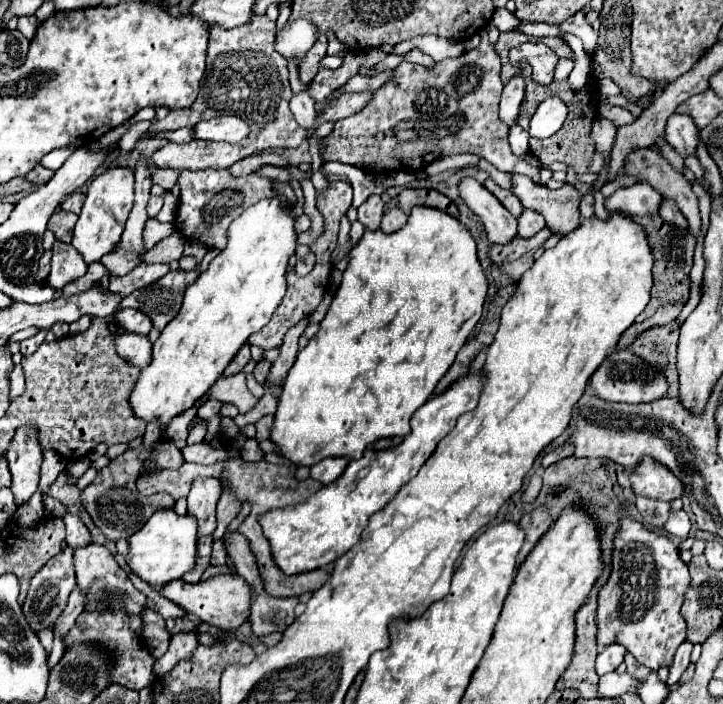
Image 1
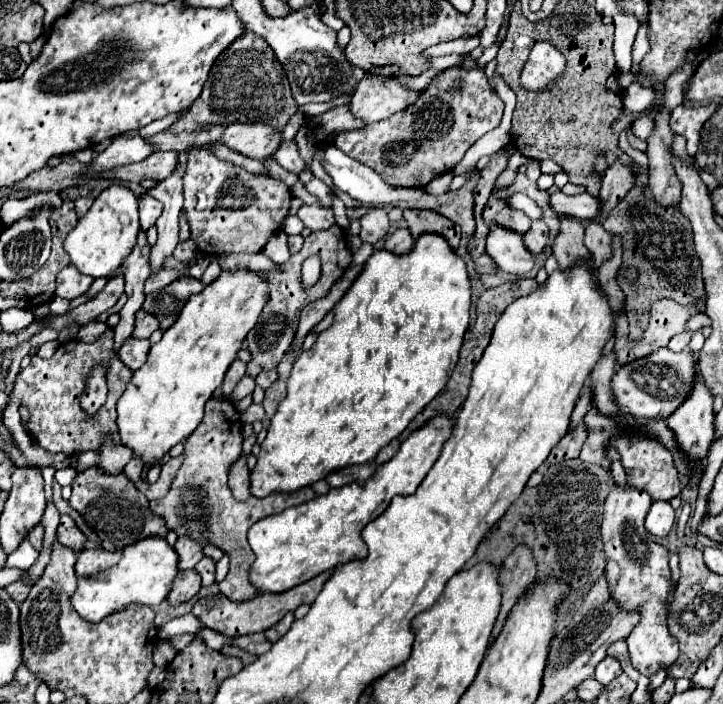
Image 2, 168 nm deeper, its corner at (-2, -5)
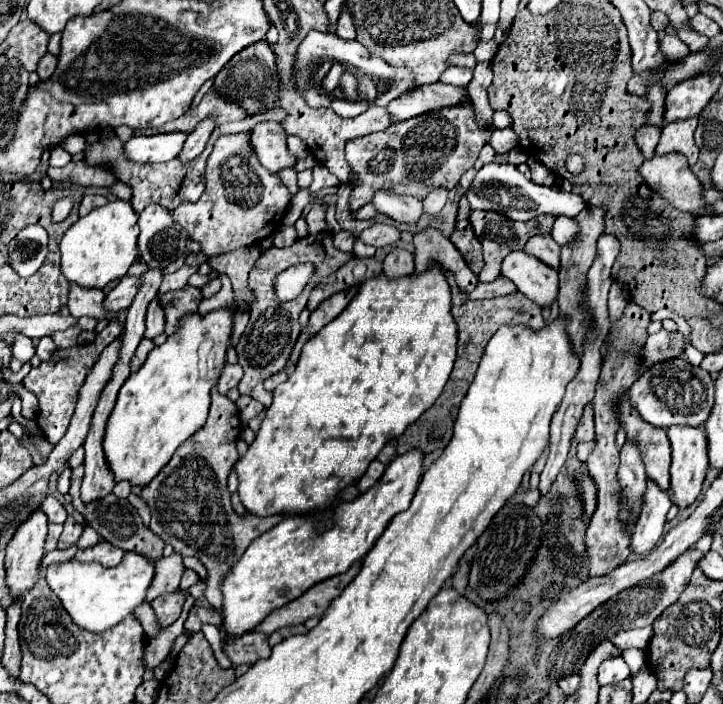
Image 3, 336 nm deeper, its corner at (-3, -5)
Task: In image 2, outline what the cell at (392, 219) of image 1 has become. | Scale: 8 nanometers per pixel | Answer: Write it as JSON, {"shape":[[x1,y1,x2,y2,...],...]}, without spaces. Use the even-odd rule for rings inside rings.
{"shape":[[397,229,393,235,385,239,385,249,395,255,405,255,413,249,413,237,407,229]]}

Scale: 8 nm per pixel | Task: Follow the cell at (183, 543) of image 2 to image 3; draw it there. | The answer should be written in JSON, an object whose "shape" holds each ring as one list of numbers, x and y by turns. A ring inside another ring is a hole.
{"shape":[[172,553,170,557,162,557,156,563,156,577,148,589,148,603,154,601,162,593,176,591,184,571,186,571,186,567,184,567,180,553]]}

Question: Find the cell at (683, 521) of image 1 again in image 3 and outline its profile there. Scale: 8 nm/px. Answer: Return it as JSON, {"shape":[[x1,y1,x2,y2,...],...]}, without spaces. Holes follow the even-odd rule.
{"shape":[[648,481,648,489,644,495,644,507,632,531,632,543,630,543,632,551,646,553,658,545,664,533,666,515,668,515,670,505,672,501,668,493,656,487,656,483]]}

